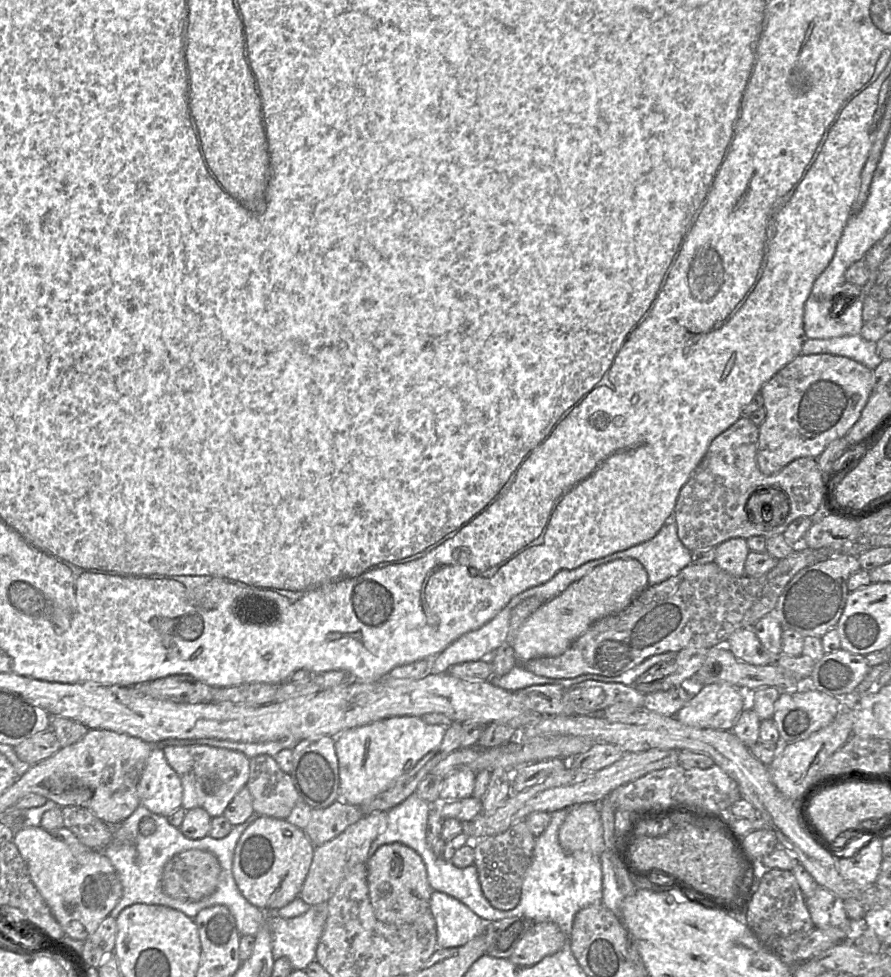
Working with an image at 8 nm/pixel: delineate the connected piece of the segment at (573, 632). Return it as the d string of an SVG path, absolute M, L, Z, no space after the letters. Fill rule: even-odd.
M617 559L597 566L561 594L546 601L522 624L513 641L517 665L563 654L594 622L622 612L648 587L648 574L636 559Z

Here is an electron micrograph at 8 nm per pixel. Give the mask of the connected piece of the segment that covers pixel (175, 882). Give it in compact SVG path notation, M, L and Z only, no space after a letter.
M190 849L174 855L165 864L161 885L172 898L199 901L215 892L220 873L219 861L213 853Z

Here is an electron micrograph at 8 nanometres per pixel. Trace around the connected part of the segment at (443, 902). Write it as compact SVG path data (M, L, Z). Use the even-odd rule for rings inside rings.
M432 891L430 910L436 923L438 947L461 946L484 933L484 920L465 904L443 892Z

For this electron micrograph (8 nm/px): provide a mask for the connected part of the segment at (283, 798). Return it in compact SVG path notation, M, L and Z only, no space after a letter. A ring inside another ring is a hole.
M262 754L249 760L250 774L246 786L253 798L255 814L286 819L296 804L303 801L294 786L291 775L284 772L272 756Z

